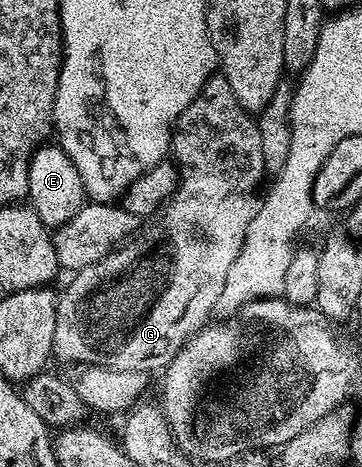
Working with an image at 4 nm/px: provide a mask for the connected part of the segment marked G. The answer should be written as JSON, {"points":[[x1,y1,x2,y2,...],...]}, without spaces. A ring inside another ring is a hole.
{"points":[[213,73,209,75,204,87,199,95,193,99,184,114,180,117,180,122,175,130,172,131,172,141,170,144,170,155,178,164,180,173,180,183,176,186,176,191,168,202,160,208,158,214,151,220,149,227,141,226,135,232,131,241,117,246,106,257,94,261,86,269,75,272,68,283,68,288,59,292,56,301,56,324,54,325,54,345,52,346,53,356,64,363,76,363,75,365,84,365,89,362,91,355,132,355,132,359,137,368,145,373,152,373,152,370,163,369,167,367,168,362,174,358,180,351,182,344,188,340,209,322,218,305,218,297,221,296,223,281,226,280,226,273,229,272,230,265,234,264,239,251,243,248,246,241,247,230,250,221,254,220,254,215,260,207,261,196,256,190,260,187,260,182,266,179,262,157,262,133,260,132,257,120,253,112,247,111,234,97,230,89,230,83,226,81,223,73]]}

